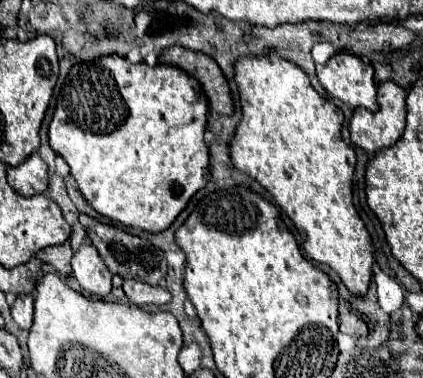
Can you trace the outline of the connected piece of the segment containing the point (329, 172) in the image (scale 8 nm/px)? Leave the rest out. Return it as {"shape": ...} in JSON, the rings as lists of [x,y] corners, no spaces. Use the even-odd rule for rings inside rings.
{"shape":[[[268,52],[262,56],[240,58],[234,62],[234,72],[234,80],[240,92],[242,120],[228,144],[232,164],[240,172],[246,172],[250,178],[262,184],[276,198],[278,206],[296,226],[302,238],[302,248],[312,260],[328,264],[352,294],[366,294],[372,276],[374,248],[370,242],[370,234],[352,204],[352,174],[356,154],[346,142],[342,142],[340,136],[344,114],[334,106],[332,100],[322,98],[312,88],[304,70],[280,58],[278,54]]]}

